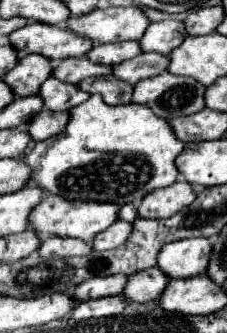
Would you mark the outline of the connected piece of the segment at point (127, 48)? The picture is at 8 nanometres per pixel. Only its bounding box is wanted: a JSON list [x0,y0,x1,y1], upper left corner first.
[88,41,142,65]

